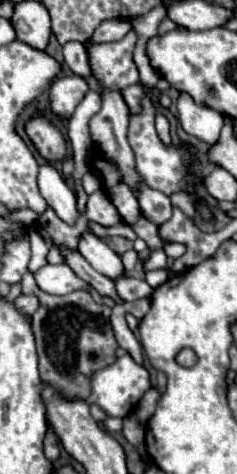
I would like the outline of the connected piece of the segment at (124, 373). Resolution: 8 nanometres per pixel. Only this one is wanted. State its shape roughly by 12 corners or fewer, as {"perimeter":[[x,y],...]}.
{"perimeter":[[130,354],[92,374],[88,404],[124,418],[150,390]]}

